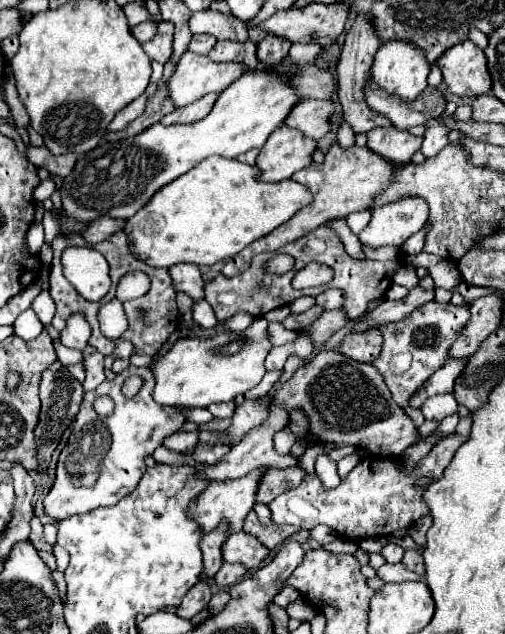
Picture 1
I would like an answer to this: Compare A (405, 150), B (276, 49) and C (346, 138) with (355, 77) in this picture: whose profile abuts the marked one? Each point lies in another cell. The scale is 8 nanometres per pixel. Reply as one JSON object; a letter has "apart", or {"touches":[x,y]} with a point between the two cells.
{"A":{"touches":[380,127]},"B":"apart","C":{"touches":[349,124]}}

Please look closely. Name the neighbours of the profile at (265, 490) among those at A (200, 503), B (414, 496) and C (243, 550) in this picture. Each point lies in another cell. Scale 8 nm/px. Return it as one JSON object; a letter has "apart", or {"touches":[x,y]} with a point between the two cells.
{"A":{"touches":[257,487]},"B":{"touches":[286,490]},"C":"apart"}

